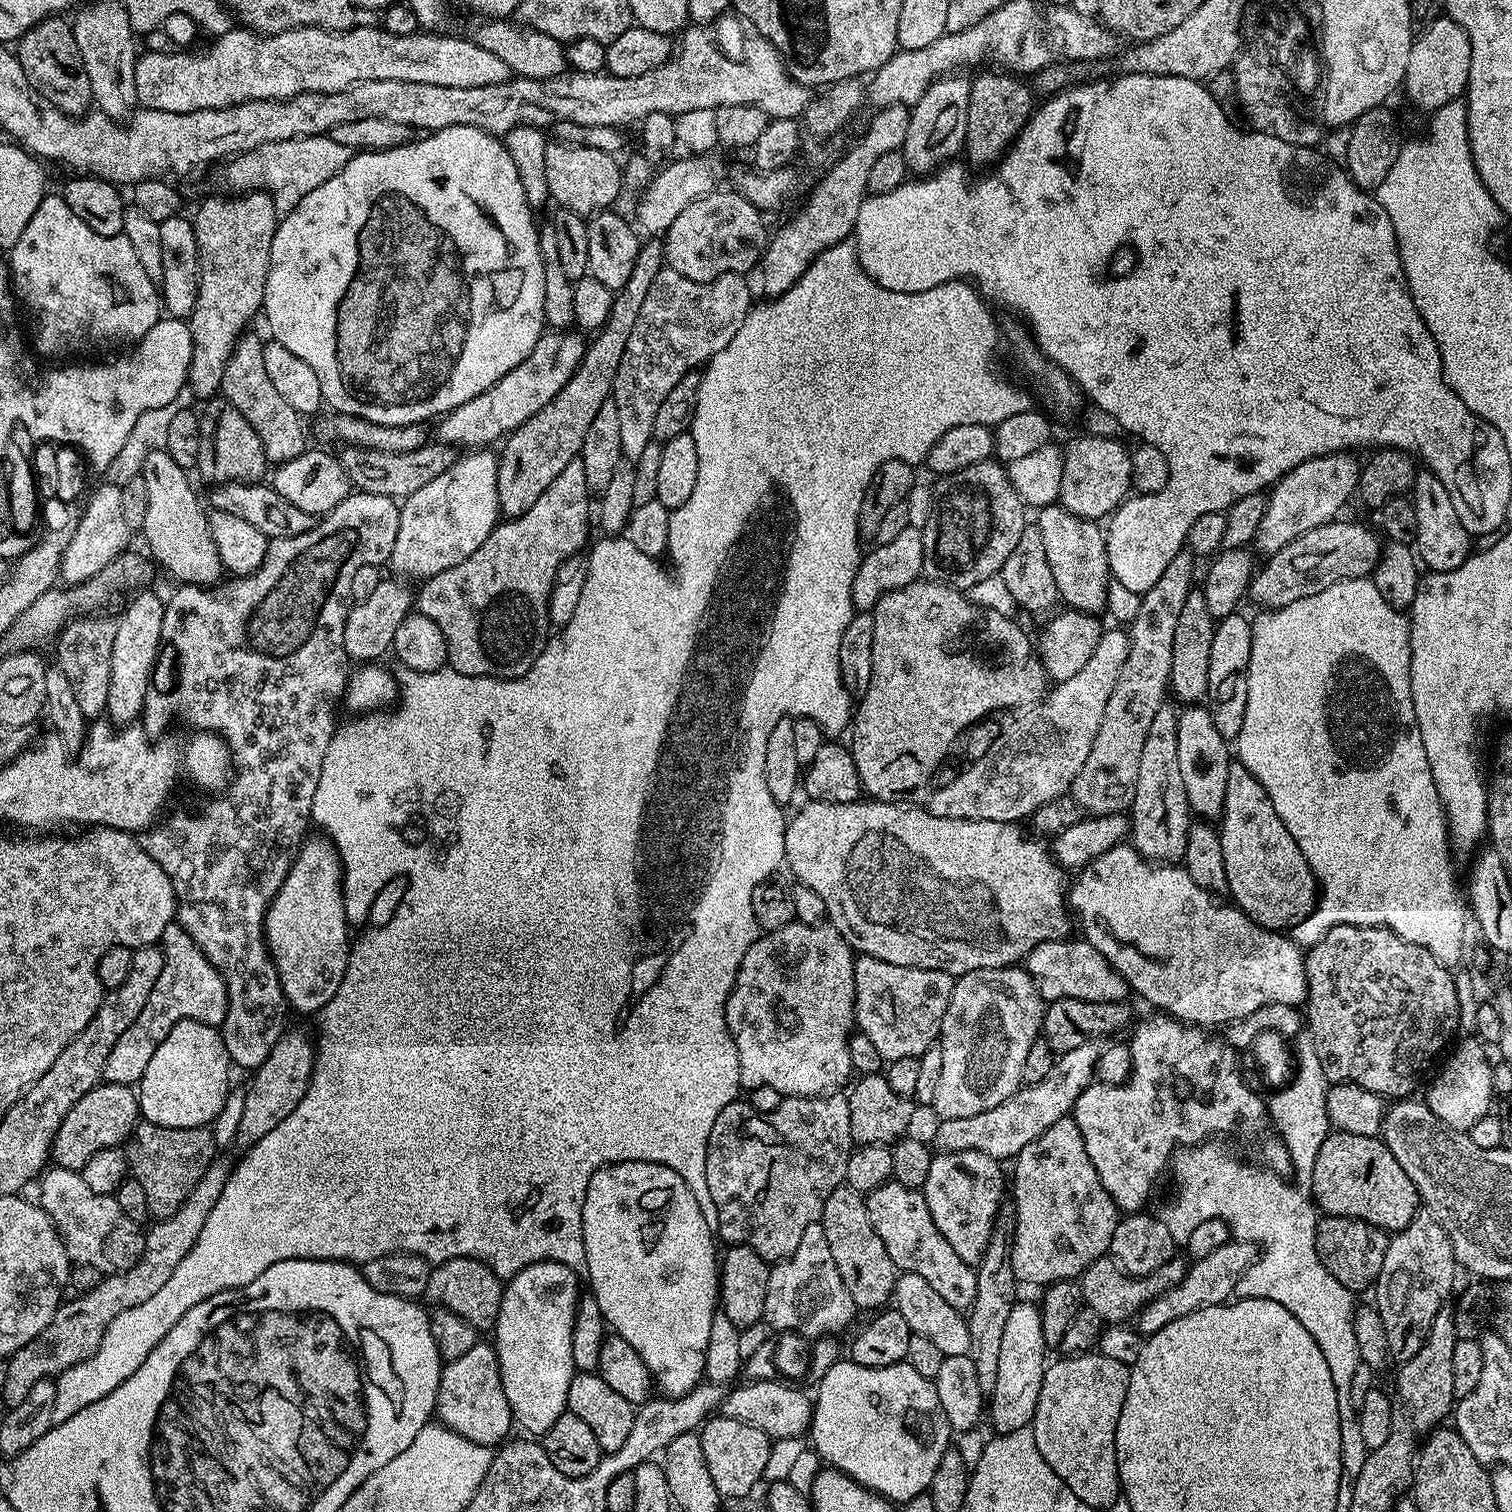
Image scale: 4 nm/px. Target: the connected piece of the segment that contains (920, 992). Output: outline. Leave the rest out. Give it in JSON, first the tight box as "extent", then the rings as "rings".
{"extent":[854,956,954,1061],"rings":[[[856,956],[854,966],[856,983],[855,1027],[878,1050],[881,1061],[919,1057],[940,1038],[943,1015],[947,1013],[954,978],[942,970],[894,966],[873,956]]]}

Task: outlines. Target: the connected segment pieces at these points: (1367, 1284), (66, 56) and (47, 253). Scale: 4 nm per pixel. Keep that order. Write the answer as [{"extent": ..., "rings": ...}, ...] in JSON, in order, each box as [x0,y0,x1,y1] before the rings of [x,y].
[{"extent":[1316,1214,1389,1294],"rings":[[[1324,1214],[1316,1221],[1316,1249],[1322,1266],[1353,1294],[1360,1294],[1367,1288],[1369,1291],[1375,1285],[1378,1274],[1382,1274],[1382,1262],[1386,1262],[1389,1239],[1389,1233],[1383,1228],[1348,1216]]]},{"extent":[14,15,94,116],"rings":[[[55,15],[38,21],[26,35],[15,41],[14,51],[28,84],[34,86],[42,98],[68,116],[83,116],[94,104],[90,77],[86,74],[86,62],[82,62],[78,42],[74,42],[71,23],[60,19],[64,18]]]},{"extent":[10,194,162,357],"rings":[[[46,194],[42,198],[42,202],[38,202],[38,210],[34,210],[34,218],[30,218],[26,230],[22,230],[22,238],[18,238],[16,245],[11,248],[10,256],[12,256],[10,279],[14,296],[23,307],[24,304],[28,307],[28,312],[32,315],[33,322],[36,323],[36,348],[41,352],[41,354],[39,353],[41,357],[68,356],[71,352],[88,352],[91,348],[116,348],[119,344],[132,346],[162,319],[161,293],[155,282],[146,275],[146,270],[142,270],[142,262],[138,262],[138,254],[134,254],[134,246],[130,246],[130,242],[122,234],[118,236],[94,234],[94,230],[90,230],[90,226],[86,226],[86,222],[82,222],[82,218],[78,218],[78,214],[74,214],[74,210],[70,210],[70,206],[66,206],[63,195]]]}]

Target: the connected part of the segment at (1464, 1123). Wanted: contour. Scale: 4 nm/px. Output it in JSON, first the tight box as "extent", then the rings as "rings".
{"extent":[1426,1039,1494,1130],"rings":[[[1479,1039],[1464,1040],[1456,1049],[1451,1049],[1452,1057],[1444,1064],[1444,1069],[1432,1080],[1428,1088],[1426,1103],[1428,1109],[1440,1119],[1447,1128],[1467,1130],[1478,1122],[1478,1118],[1489,1115],[1494,1099],[1492,1087],[1493,1061],[1488,1061],[1485,1045]]]}

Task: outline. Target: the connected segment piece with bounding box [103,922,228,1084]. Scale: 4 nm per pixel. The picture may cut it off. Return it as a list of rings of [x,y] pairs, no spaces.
[[[179,922],[168,924],[166,930],[162,930],[158,946],[164,951],[162,974],[158,974],[158,982],[154,982],[154,990],[150,990],[150,998],[146,998],[142,1014],[130,1022],[130,1030],[126,1030],[126,1034],[118,1038],[114,1050],[110,1050],[103,1074],[103,1079],[109,1084],[138,1082],[142,1074],[146,1074],[146,1066],[154,1050],[162,1046],[166,1034],[170,1034],[178,1022],[193,1020],[219,1029],[226,1018],[228,990],[220,971],[208,961],[206,954],[202,954],[184,927]]]

